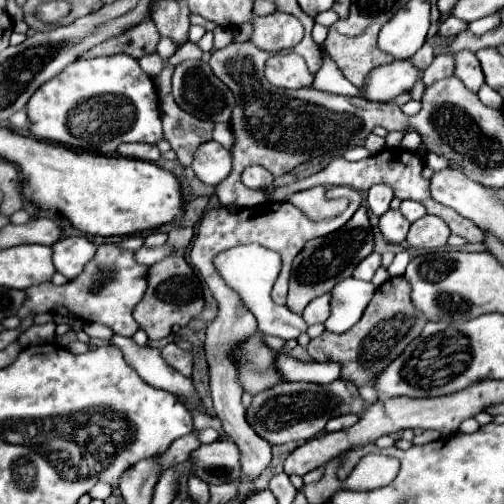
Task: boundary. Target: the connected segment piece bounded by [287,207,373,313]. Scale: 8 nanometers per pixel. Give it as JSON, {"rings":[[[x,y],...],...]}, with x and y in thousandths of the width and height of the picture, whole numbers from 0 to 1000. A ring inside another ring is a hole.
{"rings":[[[712,411],[708,423],[696,431],[696,438],[685,442],[673,458],[649,470],[613,478],[601,490],[601,498],[585,510],[577,562],[573,562],[569,609],[581,613],[585,621],[597,621],[613,597],[653,581],[673,558],[696,550],[708,522],[720,518],[736,498],[740,498],[740,454],[728,431],[728,415]]]}

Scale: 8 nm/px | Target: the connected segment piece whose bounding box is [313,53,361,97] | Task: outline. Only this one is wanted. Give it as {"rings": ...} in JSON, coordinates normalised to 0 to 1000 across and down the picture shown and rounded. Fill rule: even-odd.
{"rings":[[[641,105],[641,129],[625,149],[621,173],[633,181],[649,181],[649,185],[669,185],[669,188],[692,188],[692,192],[716,192],[716,181],[696,169],[677,141],[657,125],[657,117],[649,113],[649,105]]]}

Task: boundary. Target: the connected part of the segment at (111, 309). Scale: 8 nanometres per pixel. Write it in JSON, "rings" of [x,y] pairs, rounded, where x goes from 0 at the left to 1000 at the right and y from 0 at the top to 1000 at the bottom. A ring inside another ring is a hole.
{"rings":[[[204,482],[192,490],[188,510],[169,526],[161,550],[149,550],[121,569],[89,562],[58,569],[50,609],[34,625],[46,633],[58,617],[93,621],[105,617],[109,605],[129,605],[169,641],[200,641],[220,649],[228,661],[256,669],[276,653],[272,637],[264,633],[264,609],[280,597],[292,573],[292,538],[296,538],[292,526],[272,522],[268,498],[244,494],[228,482]]]}

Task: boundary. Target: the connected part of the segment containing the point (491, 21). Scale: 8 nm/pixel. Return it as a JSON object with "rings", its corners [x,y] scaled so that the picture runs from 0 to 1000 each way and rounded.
{"rings":[[[974,30],[974,34],[950,38],[950,42],[942,42],[942,46],[931,46],[927,62],[938,65],[938,69],[958,69],[958,65],[974,62],[974,58],[986,54],[986,50],[990,50],[990,34],[986,34],[986,30]]]}

